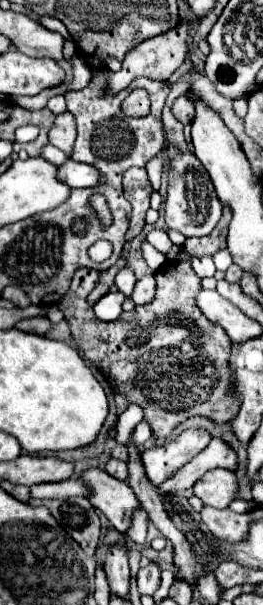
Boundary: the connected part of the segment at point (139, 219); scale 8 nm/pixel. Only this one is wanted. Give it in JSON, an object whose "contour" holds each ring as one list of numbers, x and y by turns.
{"contour":[[139,167,127,169,123,173,123,193,129,199,129,203,133,205,131,223,129,223,129,229,127,229,127,235,125,235,125,241,131,241,145,227,145,213,149,209,149,197,153,193,147,173,141,173]]}

